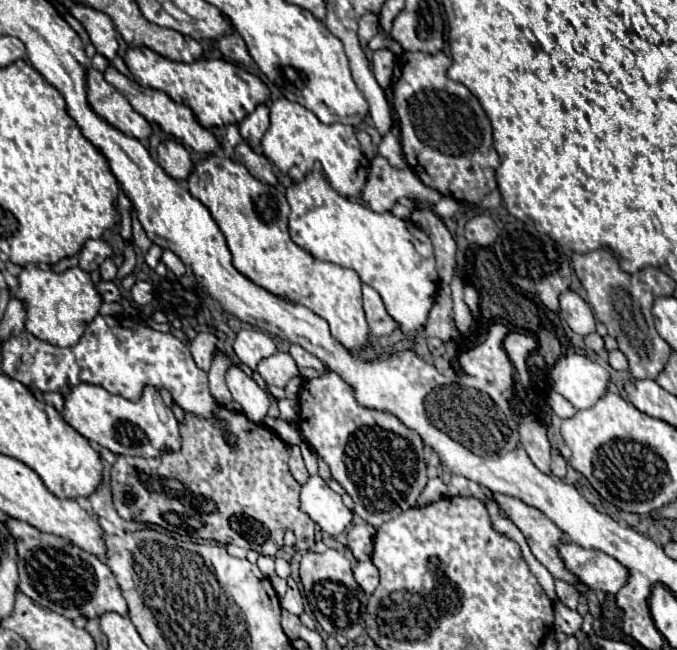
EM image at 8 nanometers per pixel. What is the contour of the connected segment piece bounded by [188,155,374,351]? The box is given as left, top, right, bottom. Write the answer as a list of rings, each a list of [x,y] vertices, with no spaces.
[[[210,155],[188,177],[190,193],[202,201],[220,231],[226,237],[232,253],[232,265],[258,287],[290,301],[304,305],[318,317],[326,319],[332,337],[350,351],[370,351],[374,347],[368,335],[368,321],[362,309],[362,281],[352,269],[334,263],[318,261],[300,245],[294,245],[288,231],[290,207],[282,191],[254,179],[242,163]]]

